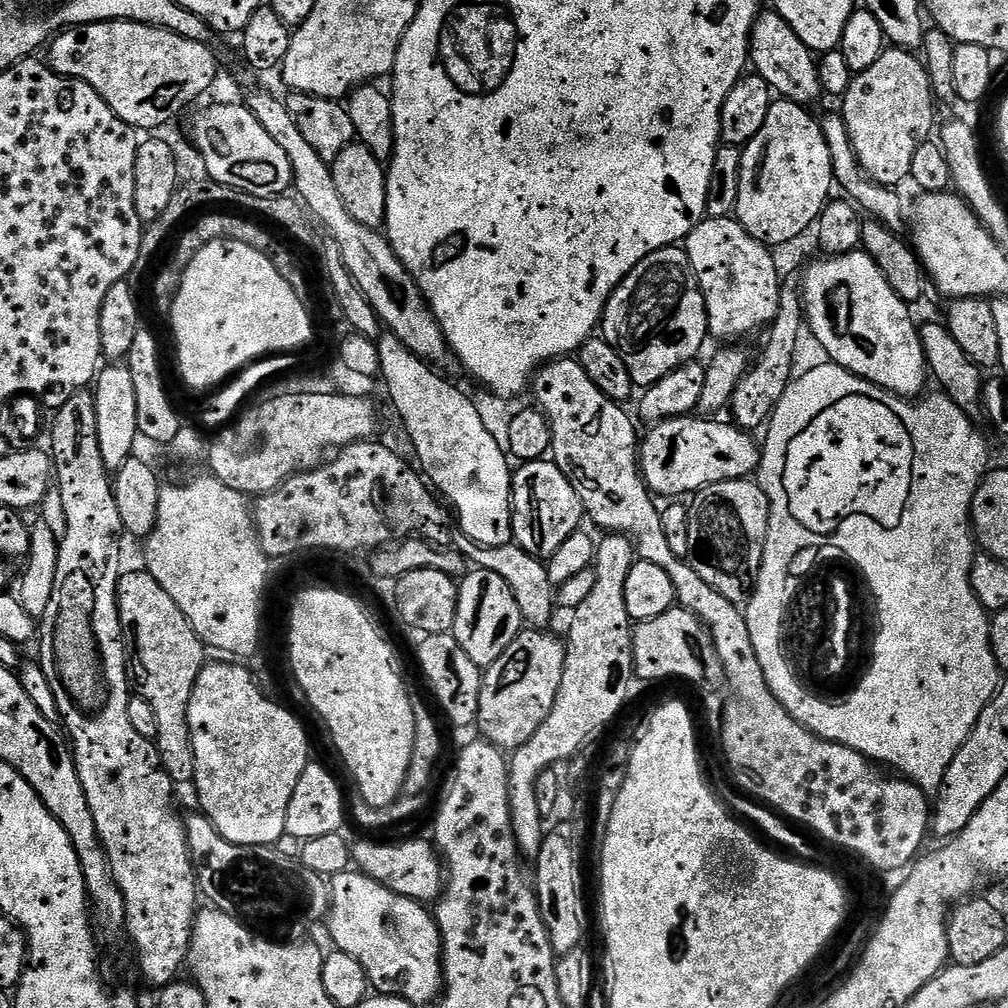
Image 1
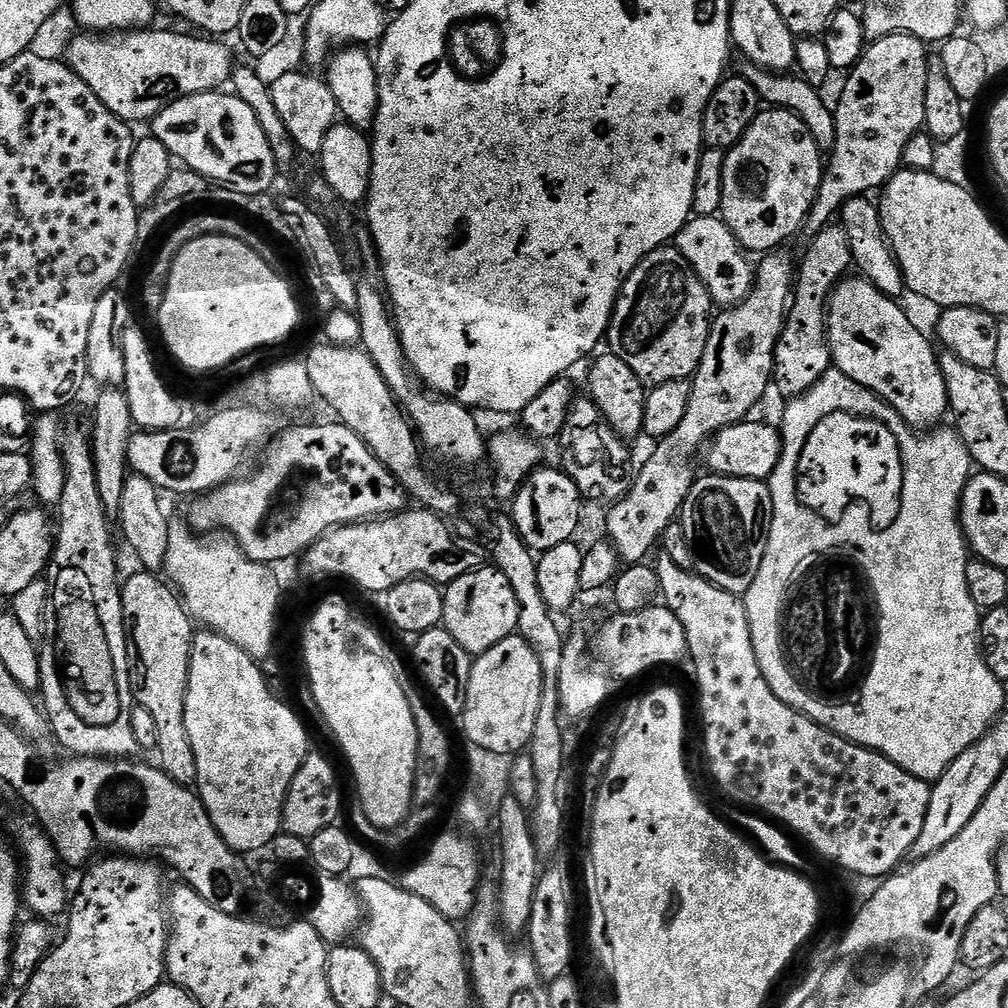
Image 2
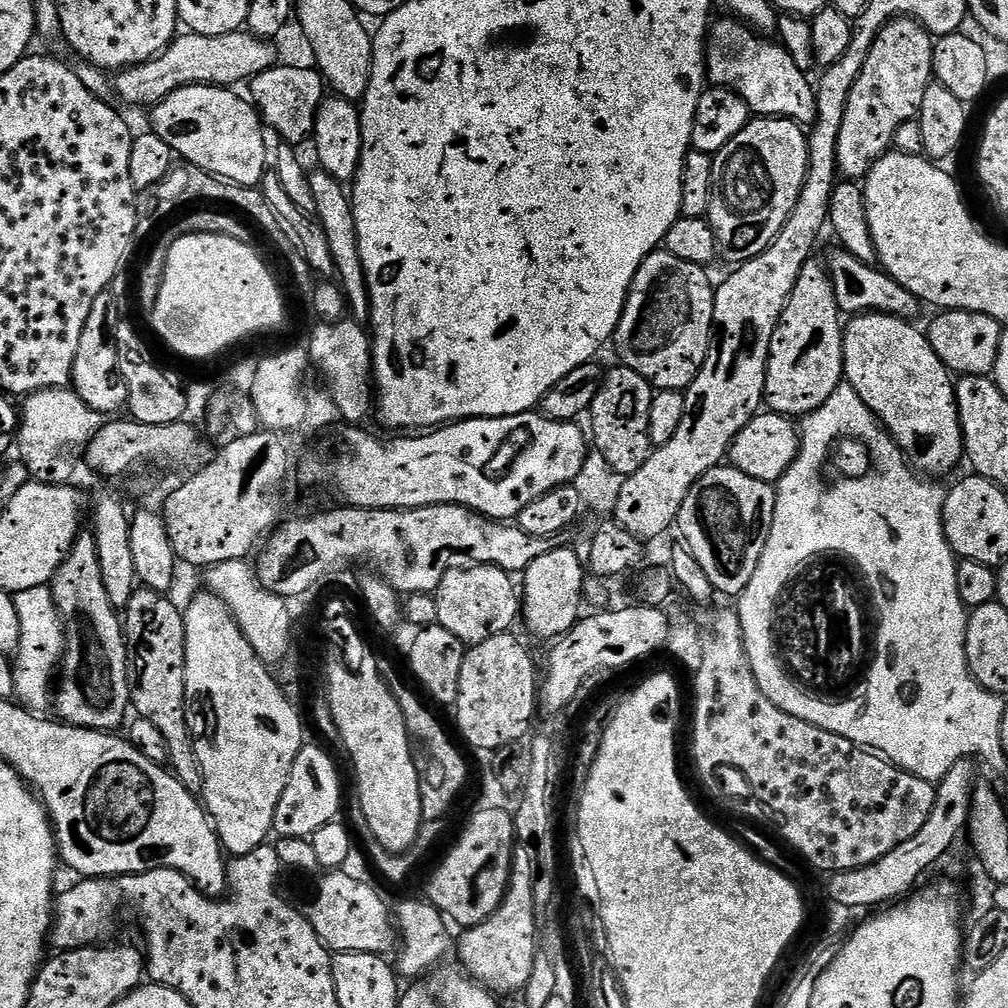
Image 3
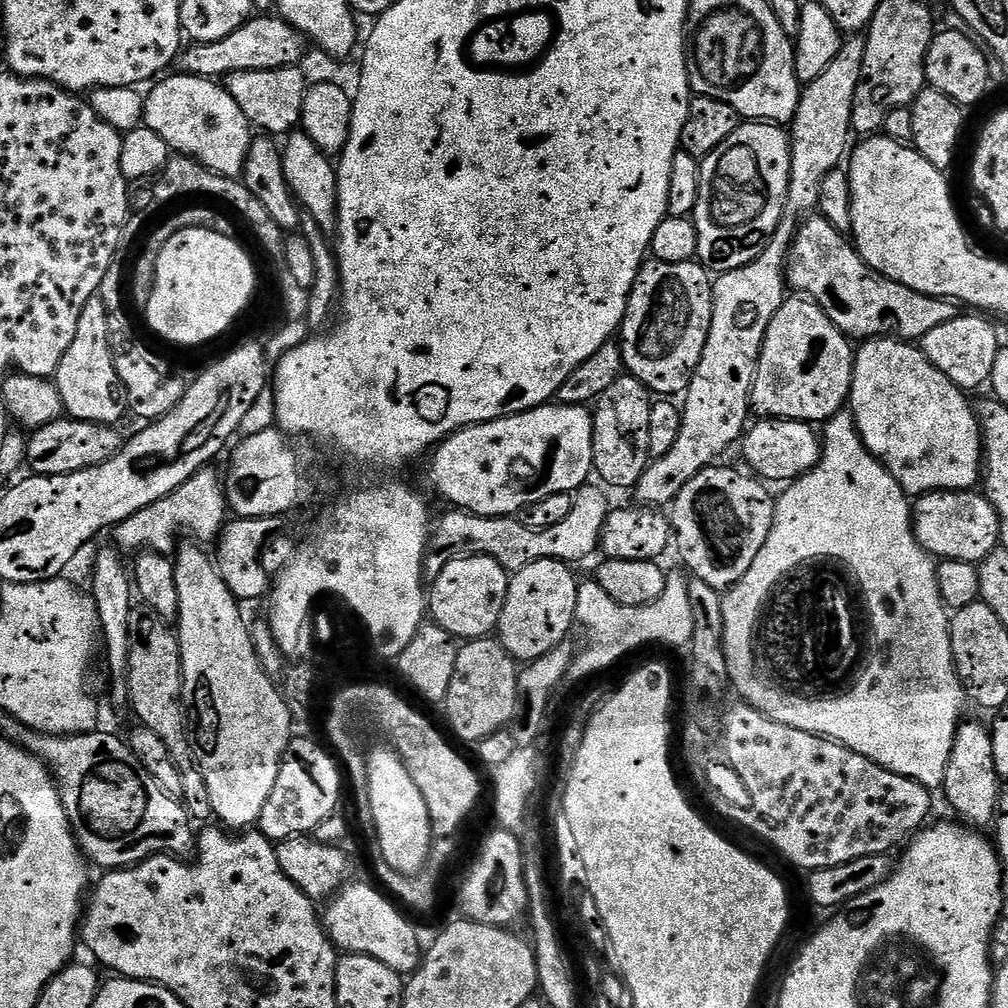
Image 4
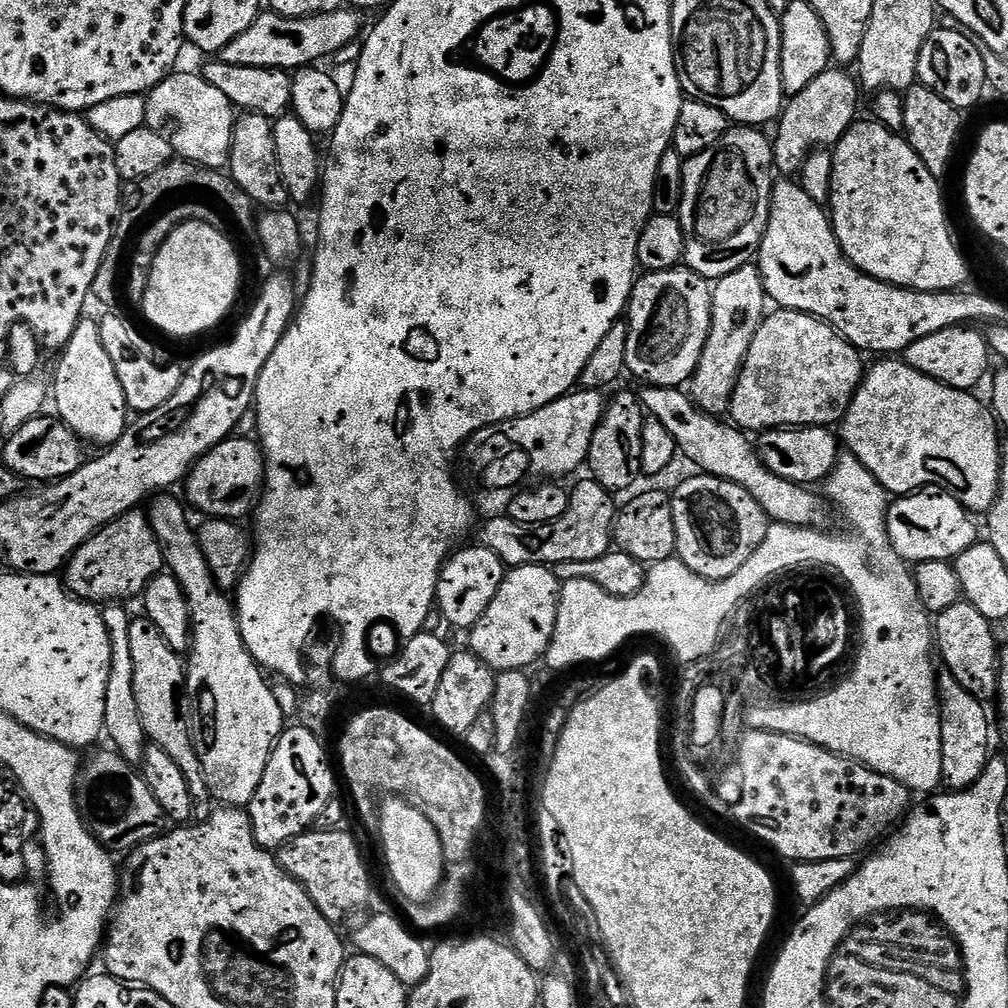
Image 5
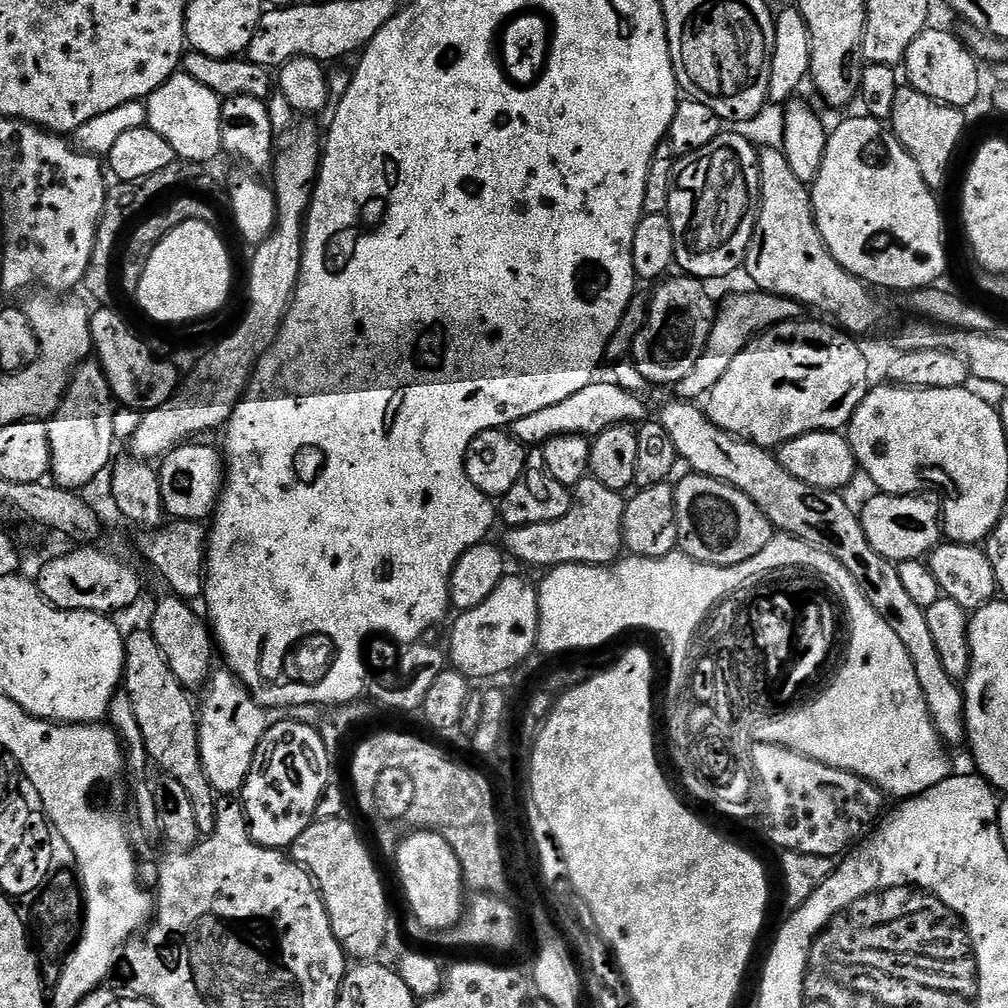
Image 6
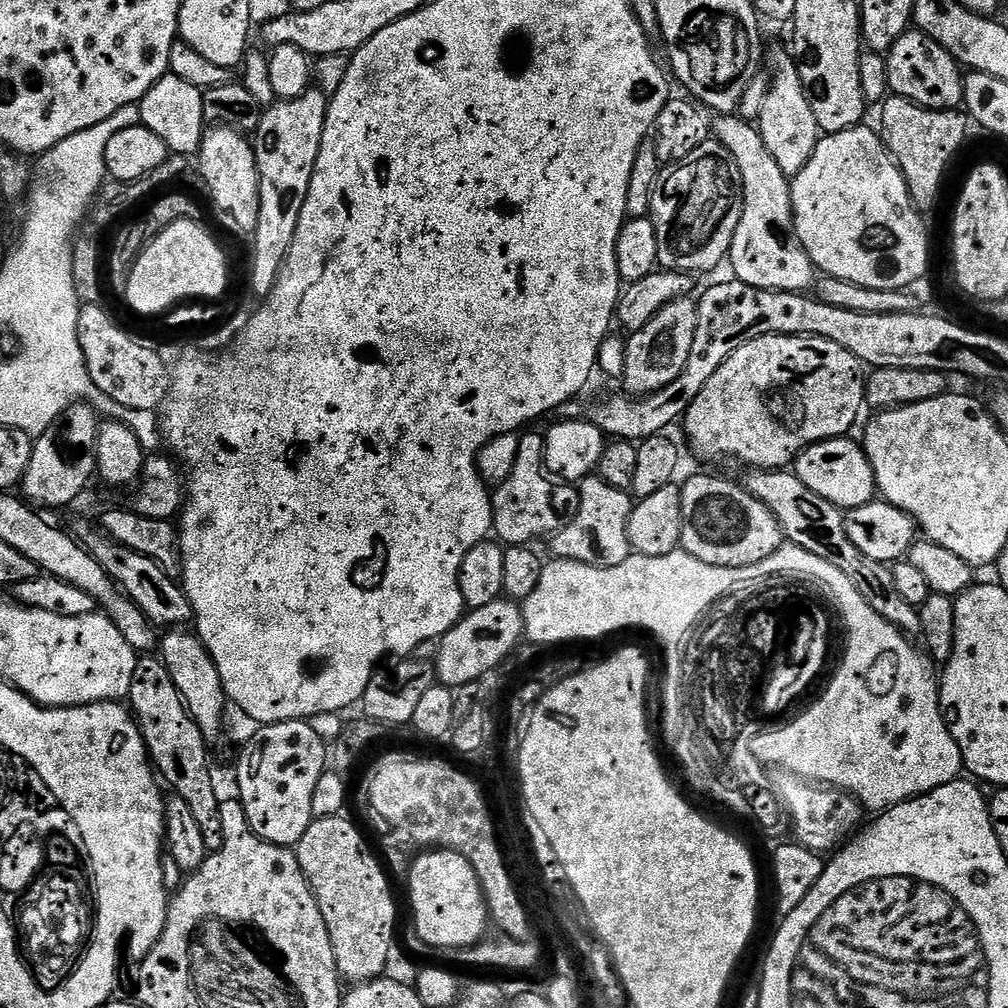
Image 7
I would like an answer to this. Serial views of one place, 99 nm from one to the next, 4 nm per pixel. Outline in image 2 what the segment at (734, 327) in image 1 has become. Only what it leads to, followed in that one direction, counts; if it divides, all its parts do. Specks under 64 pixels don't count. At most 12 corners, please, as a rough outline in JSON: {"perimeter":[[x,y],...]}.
{"perimeter":[[693,215],[674,247],[717,305],[750,294],[753,261],[719,215]]}

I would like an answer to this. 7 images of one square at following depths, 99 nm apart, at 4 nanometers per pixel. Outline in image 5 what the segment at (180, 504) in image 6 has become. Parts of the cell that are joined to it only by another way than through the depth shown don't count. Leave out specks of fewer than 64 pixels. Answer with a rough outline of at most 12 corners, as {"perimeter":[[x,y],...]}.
{"perimeter":[[252,438],[223,440],[183,488],[201,517],[243,521],[264,490]]}

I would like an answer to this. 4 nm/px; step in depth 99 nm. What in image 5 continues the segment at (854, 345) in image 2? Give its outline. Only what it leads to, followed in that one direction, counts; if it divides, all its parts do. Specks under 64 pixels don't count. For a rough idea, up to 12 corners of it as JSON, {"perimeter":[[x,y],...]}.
{"perimeter":[[903,358],[867,369],[847,451],[890,494],[1000,489],[998,421]]}

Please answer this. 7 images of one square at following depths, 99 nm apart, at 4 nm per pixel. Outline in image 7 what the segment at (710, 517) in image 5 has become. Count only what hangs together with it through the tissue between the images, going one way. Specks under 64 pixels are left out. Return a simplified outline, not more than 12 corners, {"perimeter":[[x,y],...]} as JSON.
{"perimeter":[[683,481],[680,548],[741,568],[785,543],[739,483]]}

